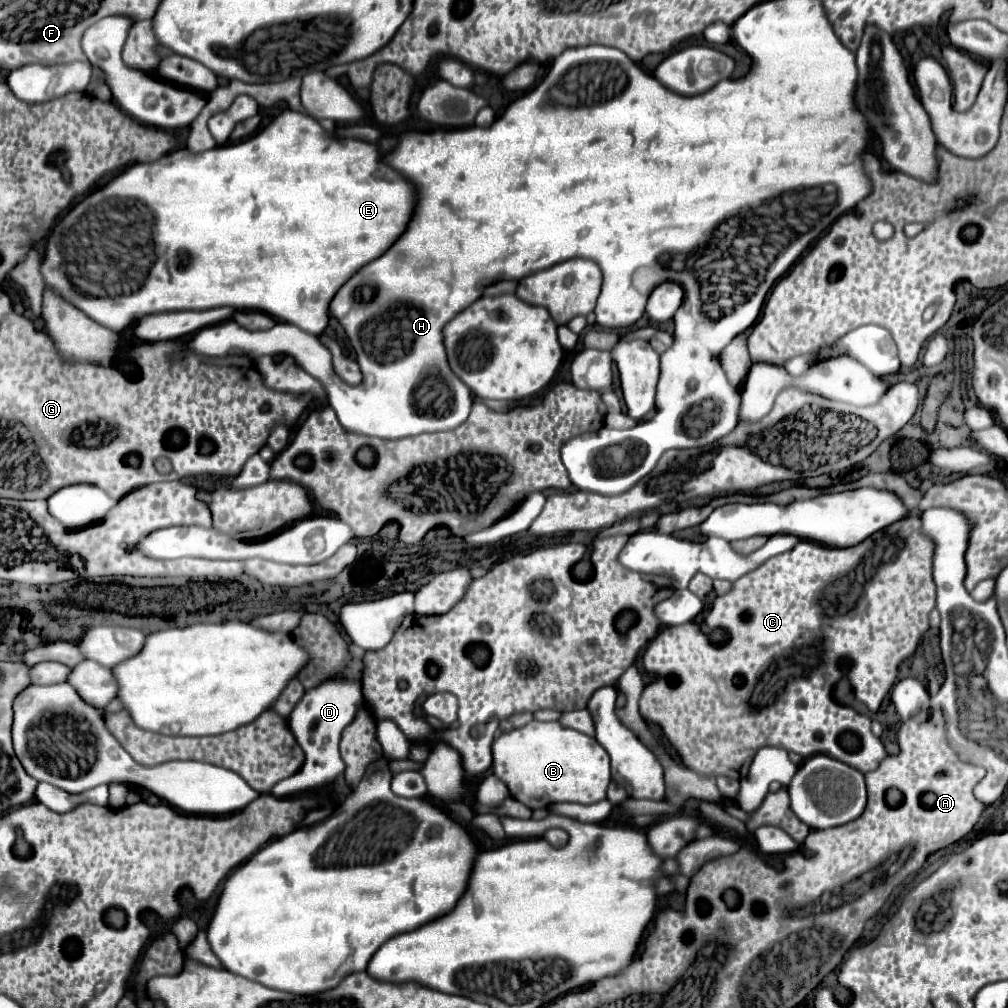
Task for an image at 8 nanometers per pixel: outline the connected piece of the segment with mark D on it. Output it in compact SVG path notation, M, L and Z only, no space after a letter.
M332 680L330 684L322 684L322 688L314 688L314 692L304 694L304 698L292 710L288 724L296 742L306 754L306 762L302 766L302 772L298 772L298 776L280 780L272 788L274 796L282 794L280 798L286 798L286 796L310 792L312 788L330 786L344 772L344 760L340 758L338 742L342 730L350 724L350 720L354 720L358 704L362 704L362 692L356 680Z

